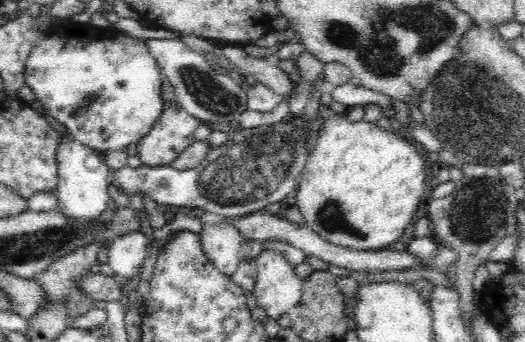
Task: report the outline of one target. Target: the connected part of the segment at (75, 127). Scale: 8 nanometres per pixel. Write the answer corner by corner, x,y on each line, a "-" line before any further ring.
87,22
86,24
83,24
83,35
81,35
81,39
79,39
77,35
71,35
71,33
67,33
67,31
61,27
61,29
53,31
49,37
45,35
37,45
33,45
31,53
29,53
29,57
27,57
27,63
25,63
24,74
25,85
29,86
33,93
35,93
36,99
41,101
44,109
57,119
59,123
62,123
67,127
70,135
74,138
74,141
86,145
94,151
103,152
104,154
107,151
125,151
131,143
137,144
137,141
142,137
145,137
145,135
153,129
155,122
159,119
159,116
163,111
162,82
164,78
157,65
156,59
151,57
144,40
133,38
116,29
97,29
97,27
93,27

